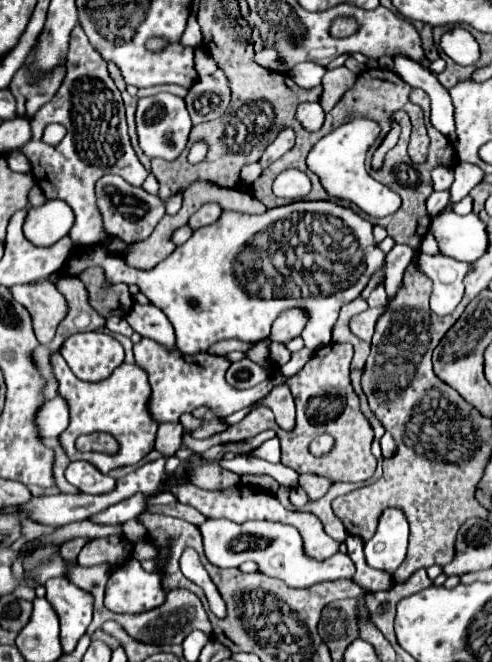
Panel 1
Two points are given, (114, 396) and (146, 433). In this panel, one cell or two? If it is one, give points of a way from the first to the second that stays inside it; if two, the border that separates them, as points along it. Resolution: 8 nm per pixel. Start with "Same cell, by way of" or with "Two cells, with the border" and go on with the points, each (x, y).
Same cell, by way of (133, 416)

